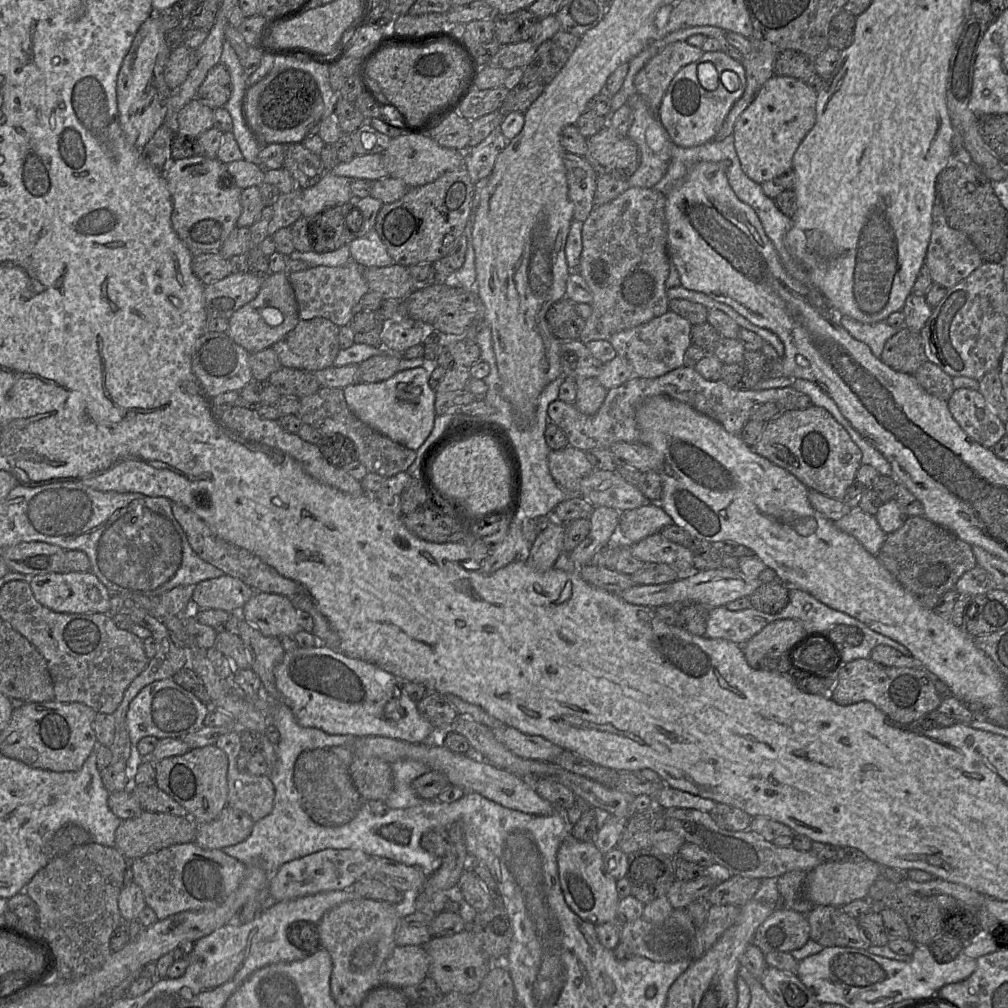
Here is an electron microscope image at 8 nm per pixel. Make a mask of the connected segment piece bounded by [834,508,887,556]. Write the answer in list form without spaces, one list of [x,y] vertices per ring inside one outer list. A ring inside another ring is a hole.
[[[854,509],[850,514],[834,521],[835,526],[853,536],[872,555],[877,555],[887,534],[879,526],[876,517]]]

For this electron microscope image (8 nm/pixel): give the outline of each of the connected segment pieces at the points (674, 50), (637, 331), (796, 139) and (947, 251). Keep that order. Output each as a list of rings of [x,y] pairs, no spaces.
[[[676,41],[651,58],[636,74],[634,87],[648,107],[658,115],[663,96],[672,79],[684,66],[700,59],[702,48]]]
[[[669,310],[646,323],[613,334],[608,341],[627,362],[633,376],[657,378],[685,365],[685,352],[692,345],[692,326],[687,319]]]
[[[774,74],[737,119],[734,146],[743,172],[762,184],[792,169],[794,153],[816,121],[818,93],[799,79]]]
[[[937,195],[932,208],[932,229],[925,257],[925,264],[930,271],[932,282],[949,289],[969,276],[983,262],[970,238],[962,231],[950,226],[942,199]]]

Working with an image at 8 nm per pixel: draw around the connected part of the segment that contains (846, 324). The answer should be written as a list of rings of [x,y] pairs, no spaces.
[[[838,315],[840,325],[855,339],[865,343],[873,355],[880,358],[885,342],[891,338],[898,329],[885,321],[877,323],[862,323],[846,315]]]

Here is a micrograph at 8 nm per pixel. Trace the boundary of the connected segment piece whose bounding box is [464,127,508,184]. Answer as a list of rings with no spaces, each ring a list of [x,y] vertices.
[[[498,127],[478,145],[464,151],[464,167],[474,184],[488,178],[498,155],[505,149],[507,143],[508,140]]]

